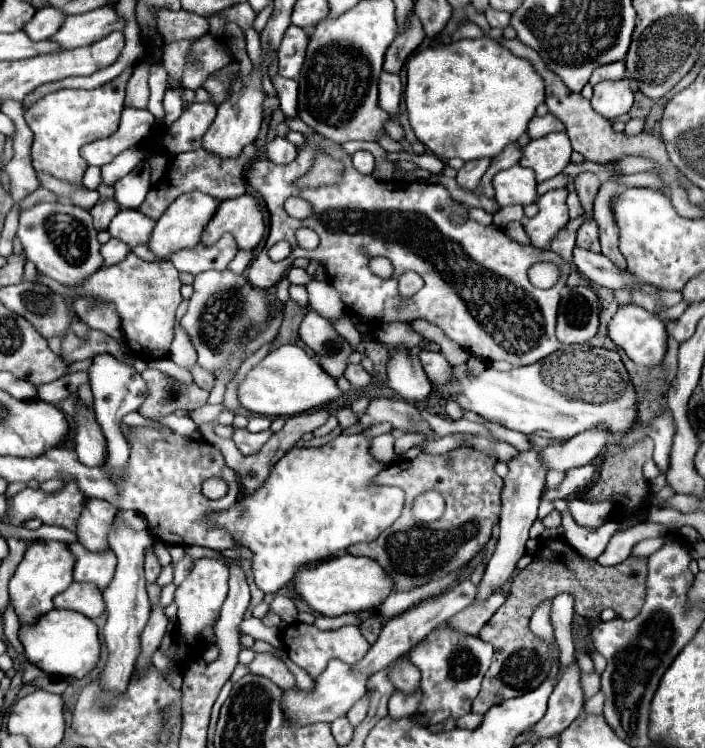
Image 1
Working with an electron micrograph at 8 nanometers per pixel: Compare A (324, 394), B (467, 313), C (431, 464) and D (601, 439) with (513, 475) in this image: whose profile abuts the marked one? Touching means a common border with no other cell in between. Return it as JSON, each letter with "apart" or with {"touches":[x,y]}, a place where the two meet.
{"A":"apart","B":"apart","C":{"touches":[500,501]},"D":{"touches":[542,462]}}

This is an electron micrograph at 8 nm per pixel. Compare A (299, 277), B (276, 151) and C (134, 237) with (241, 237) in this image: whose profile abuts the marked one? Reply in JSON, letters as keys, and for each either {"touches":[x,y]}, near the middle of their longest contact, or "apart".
{"A":"apart","B":"apart","C":"apart"}

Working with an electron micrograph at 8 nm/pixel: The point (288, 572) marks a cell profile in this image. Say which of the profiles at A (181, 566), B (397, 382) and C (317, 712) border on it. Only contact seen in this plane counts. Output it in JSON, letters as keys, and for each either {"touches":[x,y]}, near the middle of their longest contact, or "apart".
{"A":"apart","B":"apart","C":"apart"}

